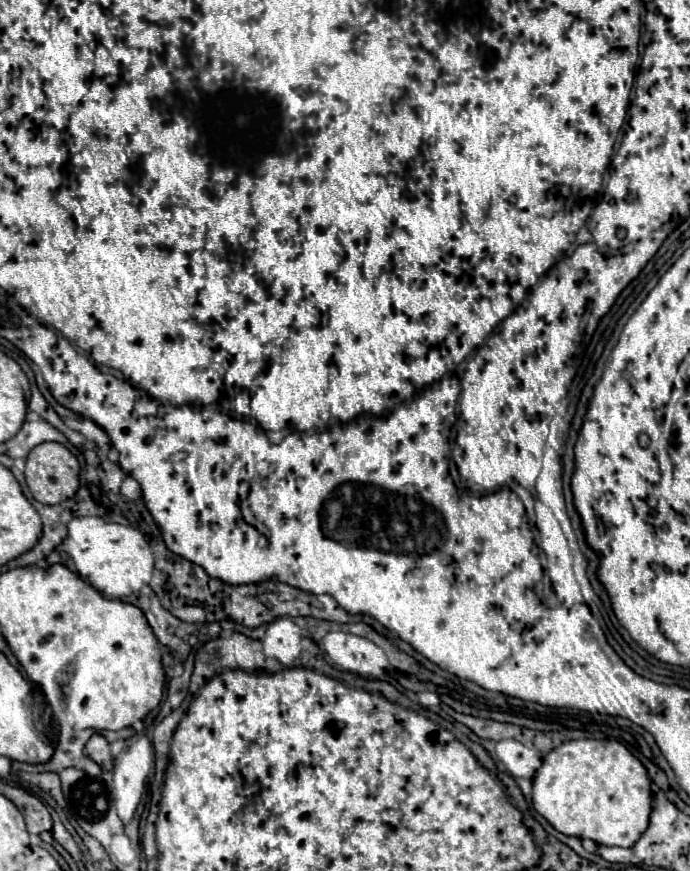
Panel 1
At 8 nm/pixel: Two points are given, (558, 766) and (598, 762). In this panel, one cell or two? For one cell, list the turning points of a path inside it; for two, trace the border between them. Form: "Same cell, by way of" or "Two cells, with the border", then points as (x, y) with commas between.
Same cell, by way of (576, 760)

